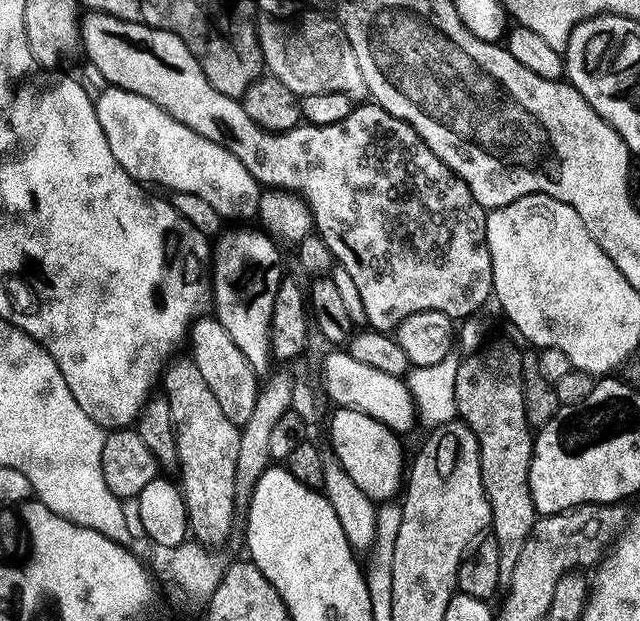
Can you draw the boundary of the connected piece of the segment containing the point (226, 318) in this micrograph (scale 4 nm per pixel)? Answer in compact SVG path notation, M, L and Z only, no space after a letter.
M251 225L236 227L239 227L236 231L224 230L213 243L213 315L229 332L229 337L233 337L237 349L245 353L245 361L249 361L256 373L263 373L273 363L273 297L277 297L279 282L285 277L279 264L281 247L262 229Z

